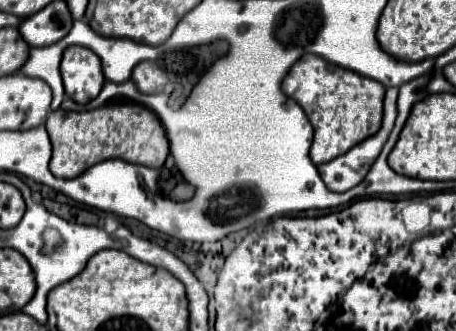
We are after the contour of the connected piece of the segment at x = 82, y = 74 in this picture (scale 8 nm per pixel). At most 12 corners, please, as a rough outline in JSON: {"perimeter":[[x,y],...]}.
{"perimeter":[[68,47],[64,91],[88,103],[106,83],[98,55]]}

